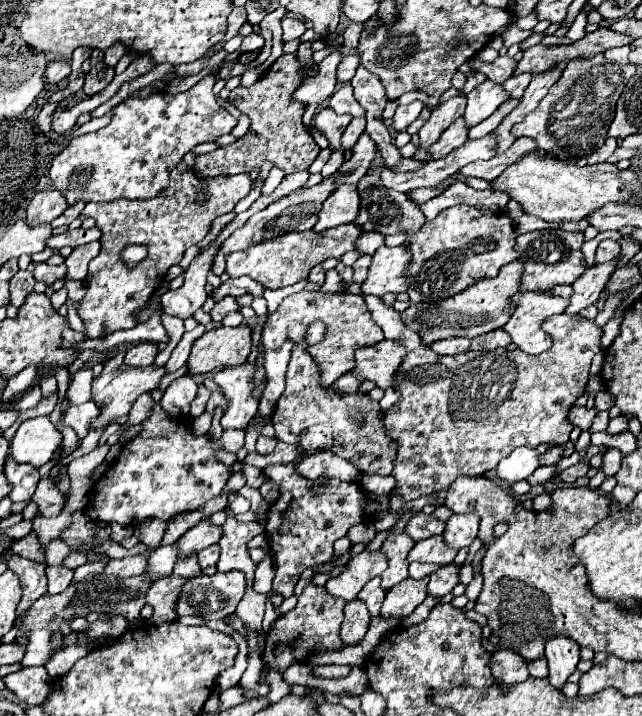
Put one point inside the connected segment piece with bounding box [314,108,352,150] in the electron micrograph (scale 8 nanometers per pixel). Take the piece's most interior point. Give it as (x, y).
(332, 125)

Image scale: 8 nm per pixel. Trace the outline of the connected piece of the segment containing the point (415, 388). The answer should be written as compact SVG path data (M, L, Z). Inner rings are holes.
M364 296L364 300L372 312L374 322L382 328L386 338L398 340L408 350L408 356L396 374L394 386L402 394L402 400L394 404L384 418L388 434L400 444L392 472L396 478L392 494L400 496L404 502L436 494L438 504L444 504L446 492L458 476L482 476L484 472L494 470L496 464L518 446L536 448L544 442L566 444L570 440L574 426L568 420L568 412L584 394L586 382L590 378L590 362L594 354L600 352L602 330L592 320L580 320L572 314L548 318L544 322L544 330L554 338L554 346L552 350L538 356L524 354L522 350L510 352L506 348L496 348L490 352L468 350L454 356L440 356L420 340L418 332L404 326L400 312L386 306L378 296Z

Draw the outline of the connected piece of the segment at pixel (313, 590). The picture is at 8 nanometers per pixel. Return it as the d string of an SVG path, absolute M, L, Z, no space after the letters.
M306 584L304 592L298 598L298 604L294 610L290 610L288 614L280 616L274 626L270 628L270 632L266 634L266 642L264 642L264 652L262 652L262 672L260 672L260 686L256 690L242 690L244 698L260 698L260 696L268 696L270 686L266 684L266 674L268 672L278 672L282 674L288 666L294 664L308 664L310 658L314 654L320 652L334 652L334 650L342 650L344 644L340 640L340 624L342 624L342 608L344 608L344 600L342 598L334 598L332 594L328 594L326 588L320 588L316 584Z

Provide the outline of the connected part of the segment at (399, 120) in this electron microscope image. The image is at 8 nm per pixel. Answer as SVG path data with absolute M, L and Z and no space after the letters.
M412 102L412 104L408 104L408 106L398 106L398 110L396 110L396 114L394 114L394 124L392 124L392 128L396 130L396 132L402 132L402 130L406 130L416 118L418 118L418 114L422 112L422 108L424 108L424 104L422 102Z

